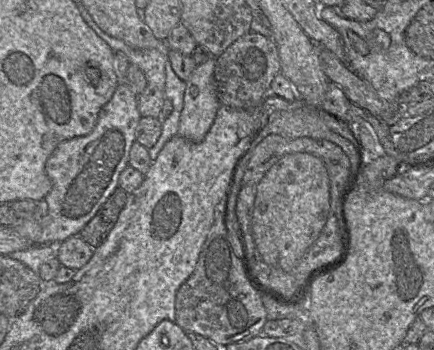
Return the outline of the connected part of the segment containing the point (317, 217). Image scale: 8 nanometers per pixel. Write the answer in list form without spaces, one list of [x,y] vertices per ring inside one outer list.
[[[309,153],[287,154],[278,160],[257,185],[252,236],[269,267],[291,271],[315,242],[330,215],[330,182],[324,162]]]

